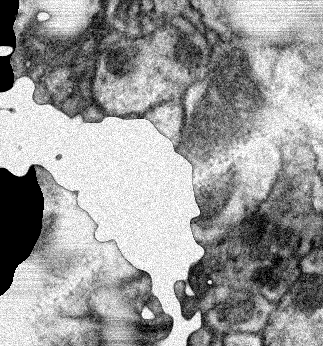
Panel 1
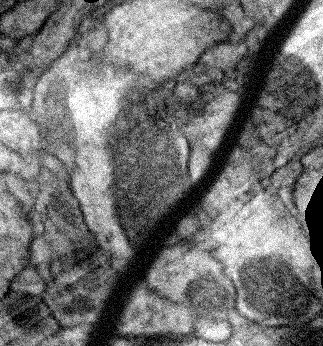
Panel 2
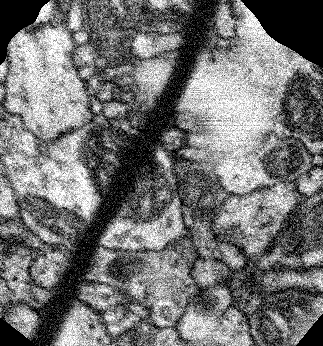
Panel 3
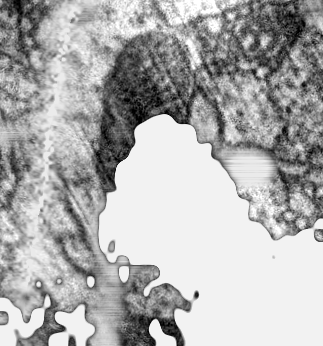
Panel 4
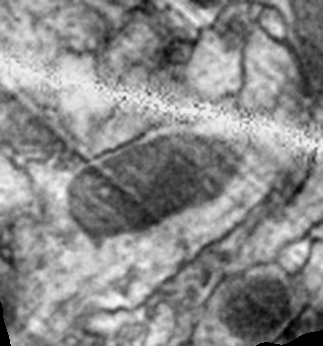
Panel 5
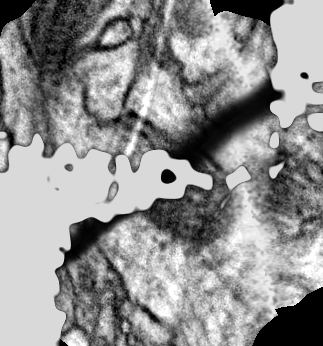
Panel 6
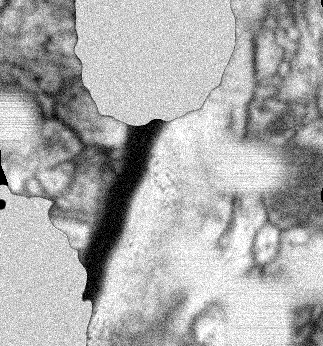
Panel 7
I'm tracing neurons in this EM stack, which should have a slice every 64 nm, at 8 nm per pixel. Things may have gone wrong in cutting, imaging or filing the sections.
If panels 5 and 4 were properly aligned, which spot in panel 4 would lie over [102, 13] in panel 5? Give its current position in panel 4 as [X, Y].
[299, 177]

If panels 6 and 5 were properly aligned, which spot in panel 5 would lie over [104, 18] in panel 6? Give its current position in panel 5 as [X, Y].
[286, 14]

